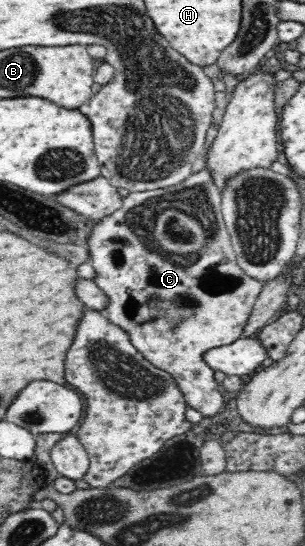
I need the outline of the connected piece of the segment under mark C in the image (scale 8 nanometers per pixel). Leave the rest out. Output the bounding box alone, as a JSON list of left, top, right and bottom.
[88,165,263,417]

